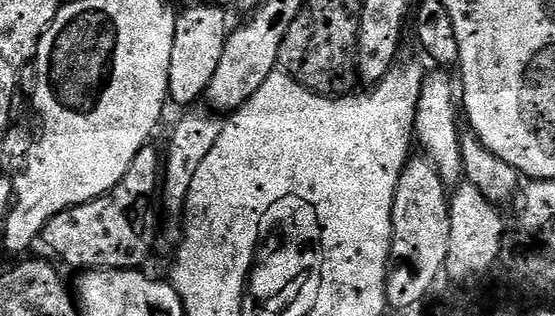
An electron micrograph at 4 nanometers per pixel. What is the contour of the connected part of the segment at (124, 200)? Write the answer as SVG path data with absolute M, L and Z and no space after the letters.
M149 145L137 153L130 169L124 174L122 181L118 181L114 190L58 213L44 226L42 243L57 255L55 258L61 264L69 263L72 267L80 267L81 272L95 271L101 267L126 271L145 266L143 263L151 257L152 246L156 243L156 207L158 211L158 192L162 187L162 155L154 147Z

